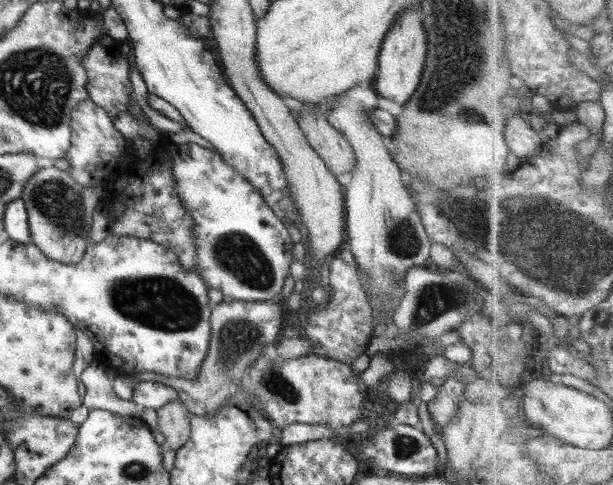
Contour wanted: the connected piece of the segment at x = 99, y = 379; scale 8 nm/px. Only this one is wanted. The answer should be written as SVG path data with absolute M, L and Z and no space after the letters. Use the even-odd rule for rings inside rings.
M100 359L92 361L82 372L79 381L86 387L82 404L90 410L101 409L117 415L141 417L142 408L133 400L120 399L112 388L113 378Z

